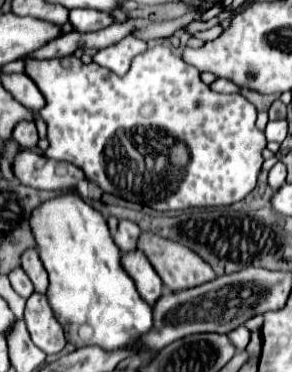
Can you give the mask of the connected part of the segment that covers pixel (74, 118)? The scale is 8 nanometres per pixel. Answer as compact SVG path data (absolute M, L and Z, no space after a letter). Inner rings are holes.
M157 45L137 55L129 73L123 77L117 77L115 73L111 73L105 67L99 67L97 63L85 65L75 55L61 57L61 59L47 59L47 61L25 57L23 63L27 65L25 73L33 79L33 83L39 87L39 91L45 97L45 107L41 109L41 117L47 123L49 143L51 143L49 149L45 151L45 157L73 163L75 167L83 169L85 177L97 183L105 193L133 201L133 171L125 171L121 169L121 165L125 167L125 161L131 161L133 157L131 141L139 143L141 131L169 133L181 143L187 143L189 149L189 159L181 179L177 181L177 185L173 185L169 195L163 199L163 209L157 211L233 205L255 189L257 175L263 165L261 147L267 145L265 135L255 127L257 109L237 93L235 95L213 93L199 79L199 69L175 57L169 45Z

